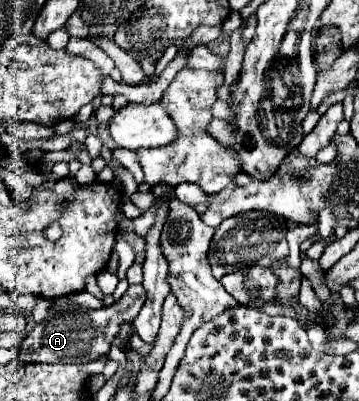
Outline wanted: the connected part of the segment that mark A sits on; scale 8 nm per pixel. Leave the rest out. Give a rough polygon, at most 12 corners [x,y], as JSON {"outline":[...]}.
{"outline":[[142,285],[94,311],[54,299],[22,341],[24,363],[78,363],[110,351]]}

